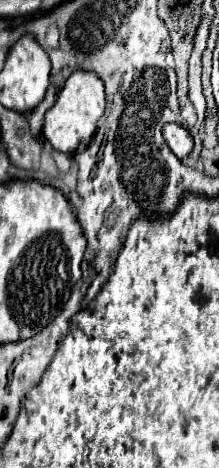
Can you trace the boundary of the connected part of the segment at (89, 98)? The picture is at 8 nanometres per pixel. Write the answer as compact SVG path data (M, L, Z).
M74 72L62 92L56 98L56 104L46 112L44 118L44 138L54 146L54 150L64 154L74 154L80 146L90 144L96 132L96 122L104 114L104 84L92 72Z

